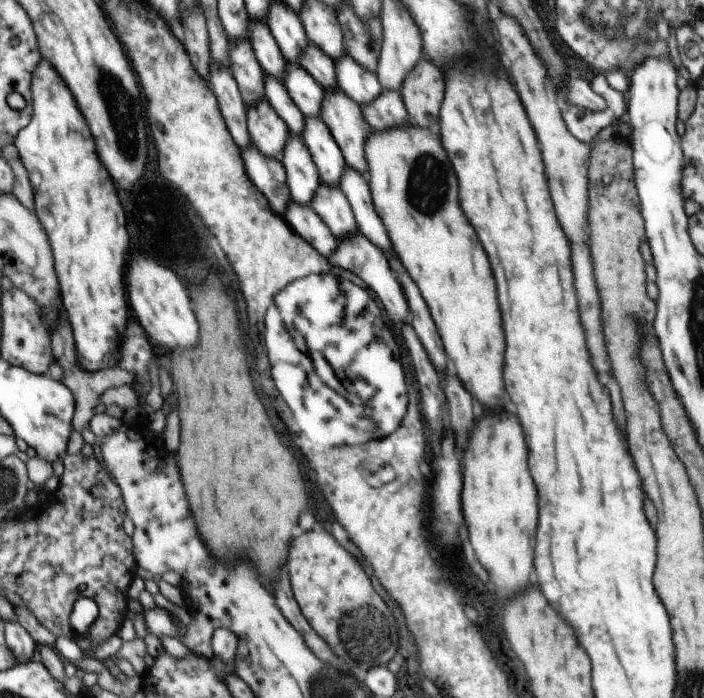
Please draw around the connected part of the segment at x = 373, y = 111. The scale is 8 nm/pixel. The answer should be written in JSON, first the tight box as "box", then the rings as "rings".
{"box":[361,91,410,130],"rings":[[[382,91],[371,101],[361,106],[364,119],[373,130],[383,130],[397,125],[410,124],[402,96],[397,91]]]}

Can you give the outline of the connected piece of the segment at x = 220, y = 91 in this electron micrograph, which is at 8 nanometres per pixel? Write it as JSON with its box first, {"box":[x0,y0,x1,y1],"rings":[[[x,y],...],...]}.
{"box":[208,60,251,148],"rings":[[[213,60],[211,78],[208,80],[213,92],[220,101],[220,109],[224,113],[229,130],[240,148],[251,145],[246,125],[246,105],[241,98],[241,89],[231,68]]]}

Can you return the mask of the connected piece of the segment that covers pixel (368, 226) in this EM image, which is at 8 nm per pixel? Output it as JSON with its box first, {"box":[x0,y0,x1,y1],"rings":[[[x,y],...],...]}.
{"box":[337,164,393,258],"rings":[[[345,164],[337,185],[351,205],[357,230],[380,248],[387,258],[389,253],[393,253],[392,246],[385,227],[375,212],[365,175]]]}

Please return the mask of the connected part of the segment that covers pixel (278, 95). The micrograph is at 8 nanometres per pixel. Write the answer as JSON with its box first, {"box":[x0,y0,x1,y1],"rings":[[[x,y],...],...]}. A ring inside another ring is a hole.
{"box":[263,74,304,135],"rings":[[[264,74],[263,94],[271,108],[286,124],[289,135],[300,135],[303,130],[304,116],[289,98],[283,83],[275,77]]]}

